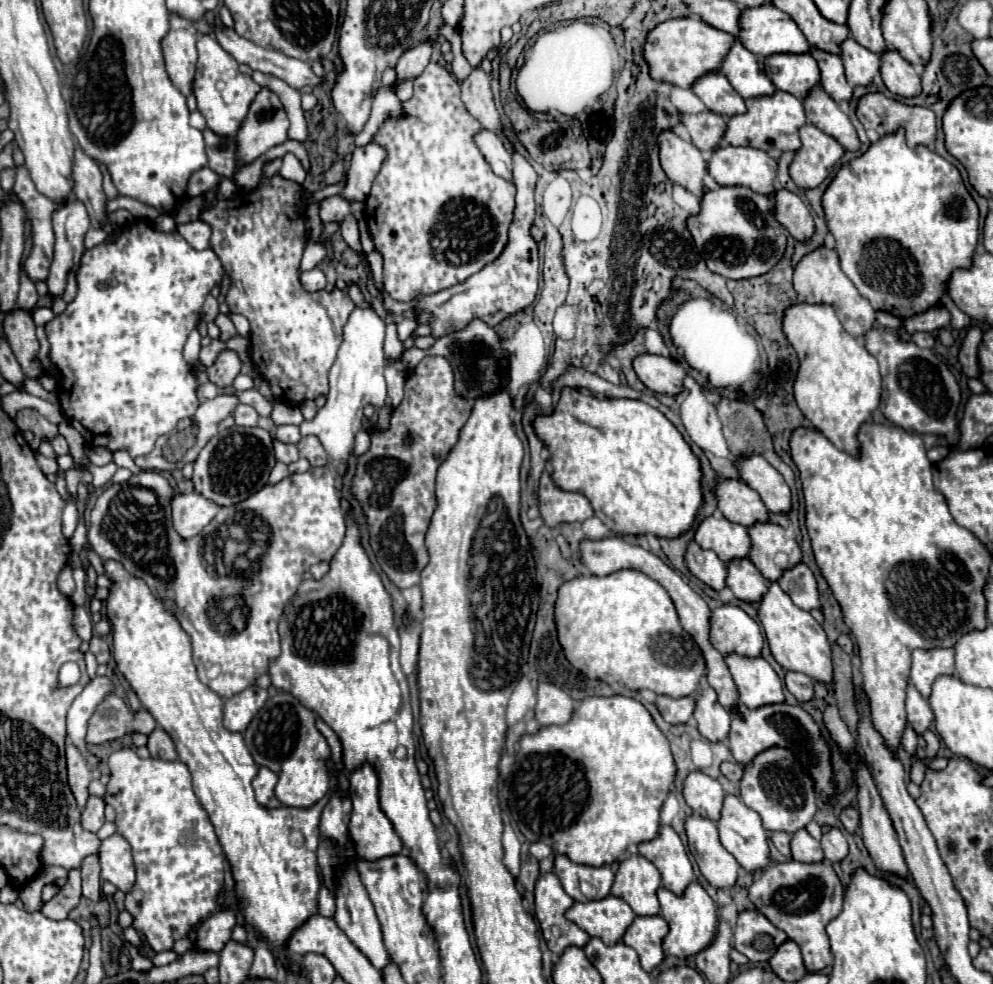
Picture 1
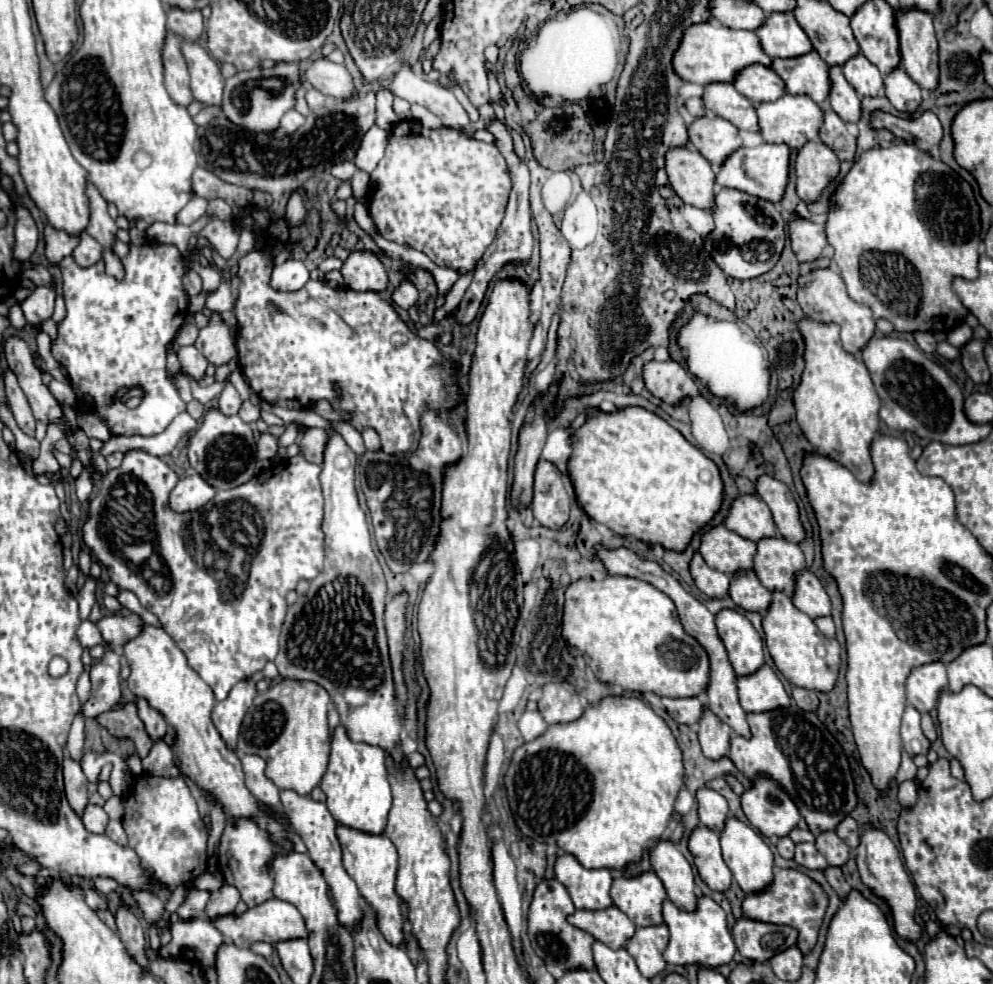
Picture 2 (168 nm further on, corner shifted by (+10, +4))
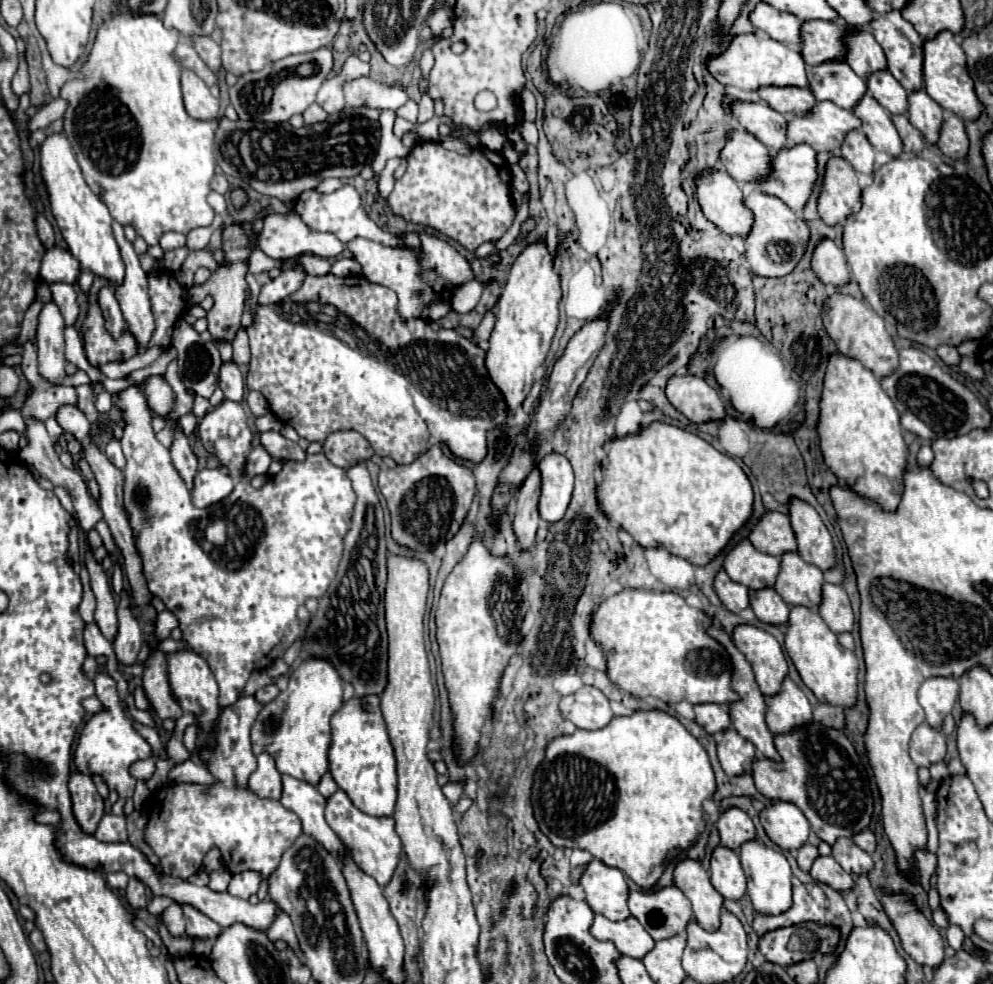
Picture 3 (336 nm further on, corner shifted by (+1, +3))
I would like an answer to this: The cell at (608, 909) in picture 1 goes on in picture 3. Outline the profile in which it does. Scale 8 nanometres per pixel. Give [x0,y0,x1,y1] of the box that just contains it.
[591,914,655,958]

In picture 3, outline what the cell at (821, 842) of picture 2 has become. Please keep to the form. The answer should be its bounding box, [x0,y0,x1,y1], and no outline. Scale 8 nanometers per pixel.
[831,838,873,874]

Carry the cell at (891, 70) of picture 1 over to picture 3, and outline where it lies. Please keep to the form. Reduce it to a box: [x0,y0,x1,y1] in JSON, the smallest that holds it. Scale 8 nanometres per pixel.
[907,90,943,142]

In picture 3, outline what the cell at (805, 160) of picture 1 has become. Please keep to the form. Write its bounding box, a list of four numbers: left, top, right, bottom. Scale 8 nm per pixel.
[817,156,861,224]

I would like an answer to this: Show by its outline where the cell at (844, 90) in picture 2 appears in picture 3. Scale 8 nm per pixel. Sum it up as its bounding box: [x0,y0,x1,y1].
[853,94,903,156]

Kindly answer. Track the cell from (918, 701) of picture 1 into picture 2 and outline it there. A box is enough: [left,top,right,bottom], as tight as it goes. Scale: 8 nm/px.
[902,705,930,757]

